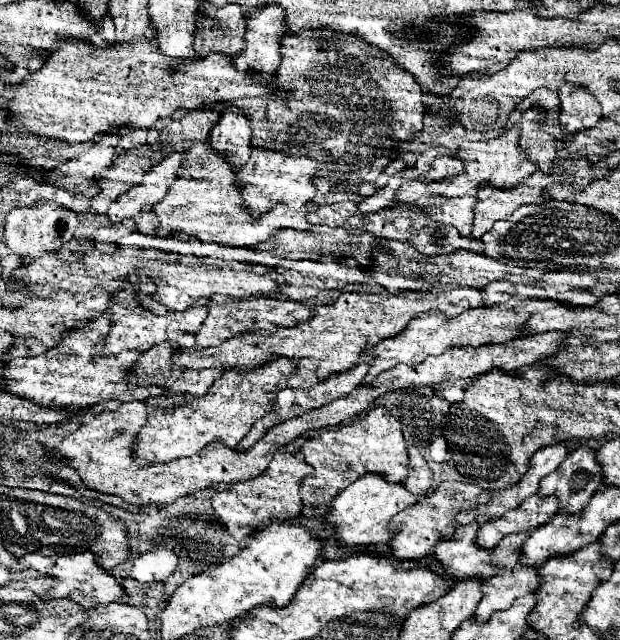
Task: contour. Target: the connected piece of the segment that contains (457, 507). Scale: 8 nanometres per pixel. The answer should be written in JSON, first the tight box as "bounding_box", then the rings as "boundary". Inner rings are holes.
{"bounding_box":[389,481,491,561],"boundary":[[[447,481],[439,485],[431,495],[421,497],[413,507],[397,513],[393,517],[393,523],[389,525],[393,531],[393,537],[389,541],[391,553],[397,561],[419,561],[425,555],[431,555],[433,547],[437,541],[443,539],[443,533],[449,535],[455,529],[455,515],[464,510],[471,510],[477,505],[485,504],[491,495],[483,491],[476,484],[463,483],[458,481]],[[463,486],[468,486],[463,487]],[[471,487],[471,488],[470,488]]]}

